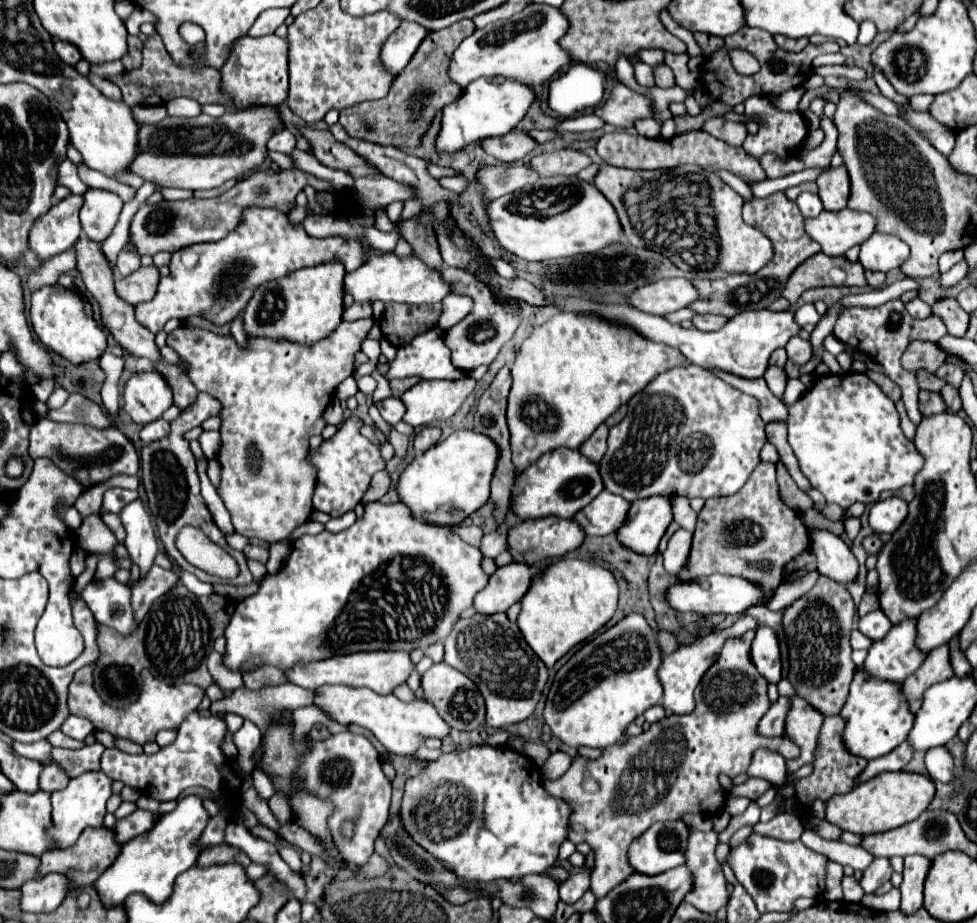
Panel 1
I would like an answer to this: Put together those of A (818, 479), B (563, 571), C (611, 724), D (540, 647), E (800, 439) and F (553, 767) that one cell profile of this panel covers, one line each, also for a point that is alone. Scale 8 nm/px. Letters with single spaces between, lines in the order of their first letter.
A E
B D
C
F

